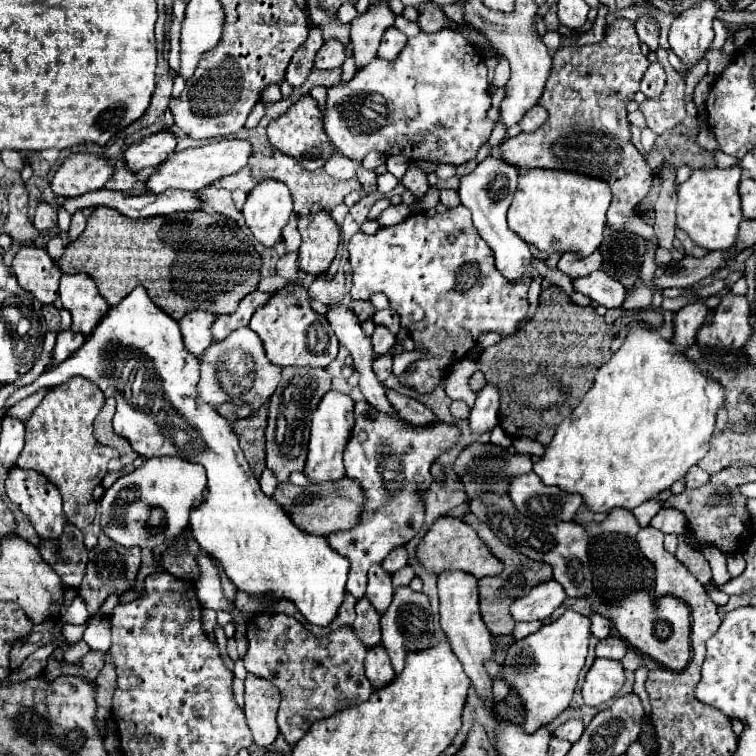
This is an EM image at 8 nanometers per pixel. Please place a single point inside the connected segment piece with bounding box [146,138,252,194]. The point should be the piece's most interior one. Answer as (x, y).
(192, 169)

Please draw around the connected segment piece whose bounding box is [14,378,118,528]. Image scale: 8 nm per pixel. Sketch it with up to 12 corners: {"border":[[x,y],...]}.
{"border":[[72,378],[26,422],[14,466],[44,474],[70,524],[96,516],[94,488],[118,450],[92,422],[102,390]]}

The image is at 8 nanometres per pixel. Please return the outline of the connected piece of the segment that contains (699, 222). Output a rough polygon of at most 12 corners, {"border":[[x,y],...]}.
{"border":[[740,168],[692,170],[676,224],[698,246],[736,242]]}

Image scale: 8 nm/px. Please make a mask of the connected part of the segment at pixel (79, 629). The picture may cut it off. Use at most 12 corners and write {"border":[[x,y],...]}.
{"border":[[86,624],[62,626],[64,642],[76,644],[82,640]]}

